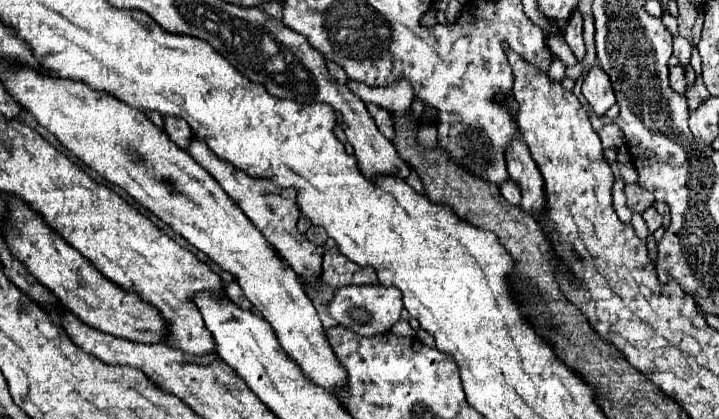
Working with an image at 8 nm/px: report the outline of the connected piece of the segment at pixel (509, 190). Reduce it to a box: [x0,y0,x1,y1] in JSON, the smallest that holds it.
[499,179,521,205]

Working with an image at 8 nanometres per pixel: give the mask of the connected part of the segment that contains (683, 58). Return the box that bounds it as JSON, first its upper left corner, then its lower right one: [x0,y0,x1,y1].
[673,35,691,67]

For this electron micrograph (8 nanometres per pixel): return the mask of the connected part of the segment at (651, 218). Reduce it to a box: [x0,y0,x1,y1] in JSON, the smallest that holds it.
[643,207,661,233]

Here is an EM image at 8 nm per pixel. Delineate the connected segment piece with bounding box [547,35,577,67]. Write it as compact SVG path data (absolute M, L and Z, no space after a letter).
M547 37L547 45L549 45L549 49L567 65L567 67L571 67L571 65L575 65L577 61L575 61L575 55L571 53L571 49L567 47L567 43L563 41L563 39L559 39L559 37Z

